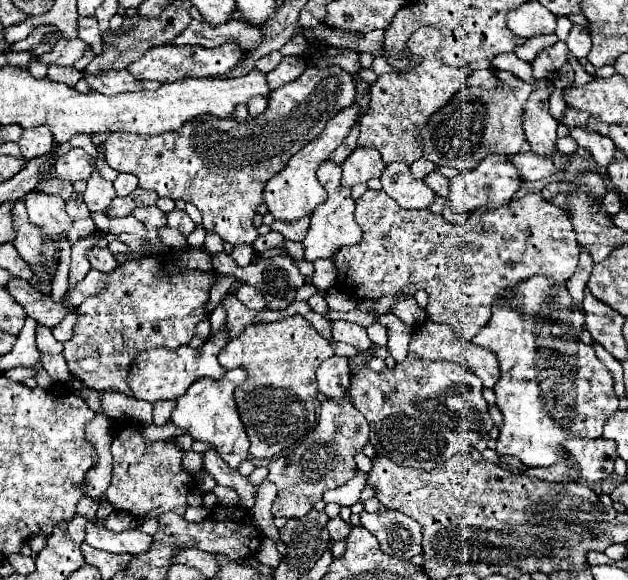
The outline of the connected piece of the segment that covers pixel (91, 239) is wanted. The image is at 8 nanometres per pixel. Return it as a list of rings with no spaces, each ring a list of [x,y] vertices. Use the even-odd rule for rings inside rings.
[[[91,234],[87,238],[77,240],[71,246],[71,270],[69,270],[69,288],[73,288],[77,282],[85,278],[85,274],[91,270],[91,264],[87,260],[87,250],[91,250],[97,244],[97,234]]]

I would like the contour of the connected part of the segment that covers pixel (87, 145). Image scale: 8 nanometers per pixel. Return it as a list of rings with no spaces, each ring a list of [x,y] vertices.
[[[79,134],[79,136],[73,136],[69,142],[75,142],[77,146],[85,148],[85,150],[87,150],[91,156],[97,156],[97,148],[95,148],[95,144],[93,144],[91,136],[87,136],[87,134]]]

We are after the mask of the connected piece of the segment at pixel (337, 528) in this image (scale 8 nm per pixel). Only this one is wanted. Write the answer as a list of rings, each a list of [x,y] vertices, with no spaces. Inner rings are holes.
[[[337,516],[337,518],[333,518],[333,520],[329,520],[329,522],[327,522],[327,532],[329,532],[331,540],[343,540],[343,538],[347,538],[347,536],[349,536],[351,526],[349,526],[349,524],[345,524],[345,522]]]

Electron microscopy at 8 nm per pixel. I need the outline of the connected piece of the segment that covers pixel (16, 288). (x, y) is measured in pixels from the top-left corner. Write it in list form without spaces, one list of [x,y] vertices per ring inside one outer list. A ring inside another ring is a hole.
[[[11,278],[11,284],[5,286],[7,292],[25,308],[27,316],[35,318],[41,326],[55,328],[71,310],[67,310],[63,304],[55,304],[49,296],[43,296],[27,280]]]

